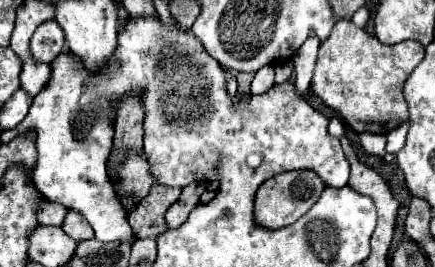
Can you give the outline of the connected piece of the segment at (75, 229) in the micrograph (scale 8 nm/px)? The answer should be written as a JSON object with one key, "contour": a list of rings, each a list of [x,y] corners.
{"contour":[[[74,210],[68,212],[66,216],[66,222],[62,224],[62,230],[76,242],[82,242],[82,240],[90,240],[94,238],[94,230],[92,226],[86,222],[86,218]]]}

